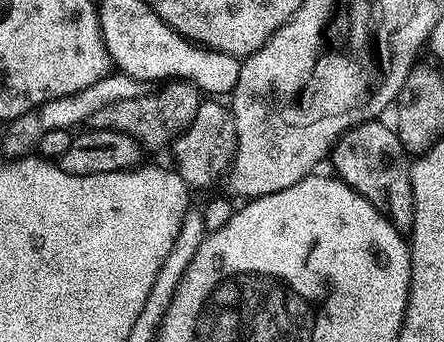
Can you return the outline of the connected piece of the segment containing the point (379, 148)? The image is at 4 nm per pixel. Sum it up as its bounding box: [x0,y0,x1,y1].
[328,119,414,231]

